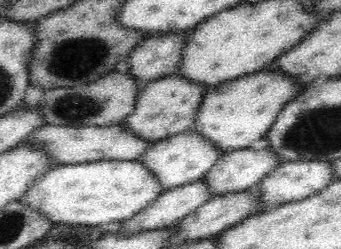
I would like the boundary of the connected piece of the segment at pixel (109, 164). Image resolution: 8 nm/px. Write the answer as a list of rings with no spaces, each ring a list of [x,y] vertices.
[[[103,160],[65,164],[43,172],[20,198],[28,208],[41,212],[54,224],[96,227],[123,223],[146,210],[165,192],[165,187],[141,161]]]

